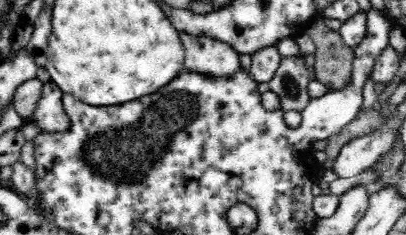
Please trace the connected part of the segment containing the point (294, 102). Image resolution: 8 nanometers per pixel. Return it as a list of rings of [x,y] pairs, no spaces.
[[[299,53],[283,56],[280,67],[268,81],[269,89],[281,98],[283,111],[303,111],[311,101],[308,83],[311,79],[305,57]]]

